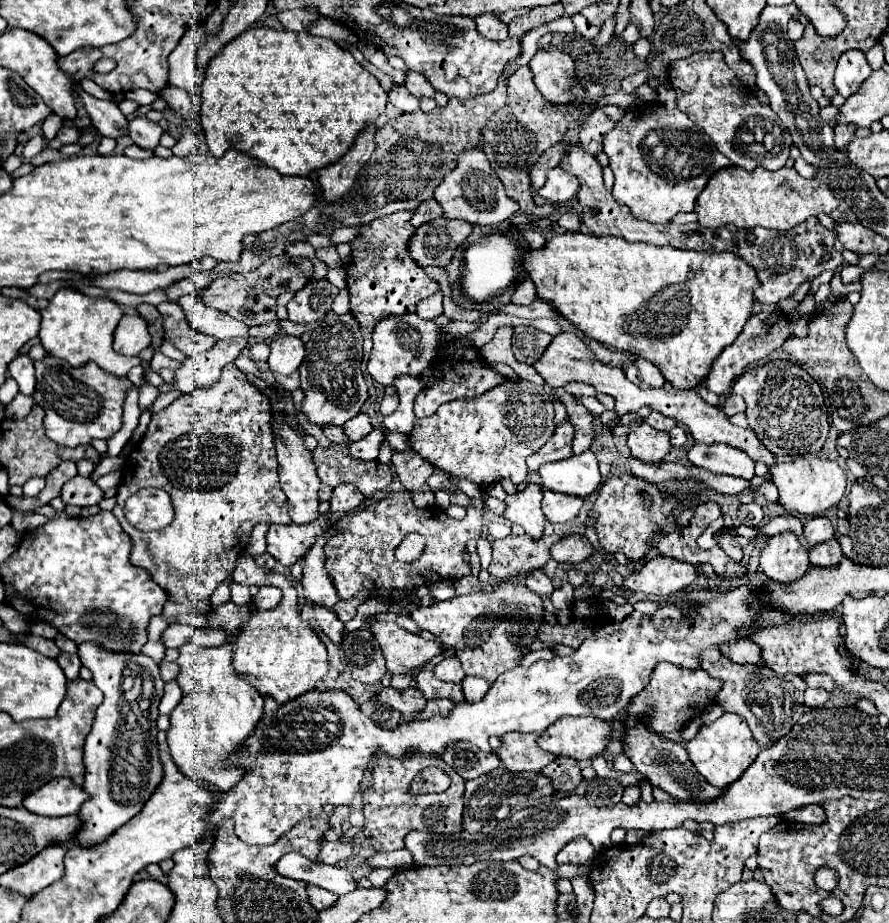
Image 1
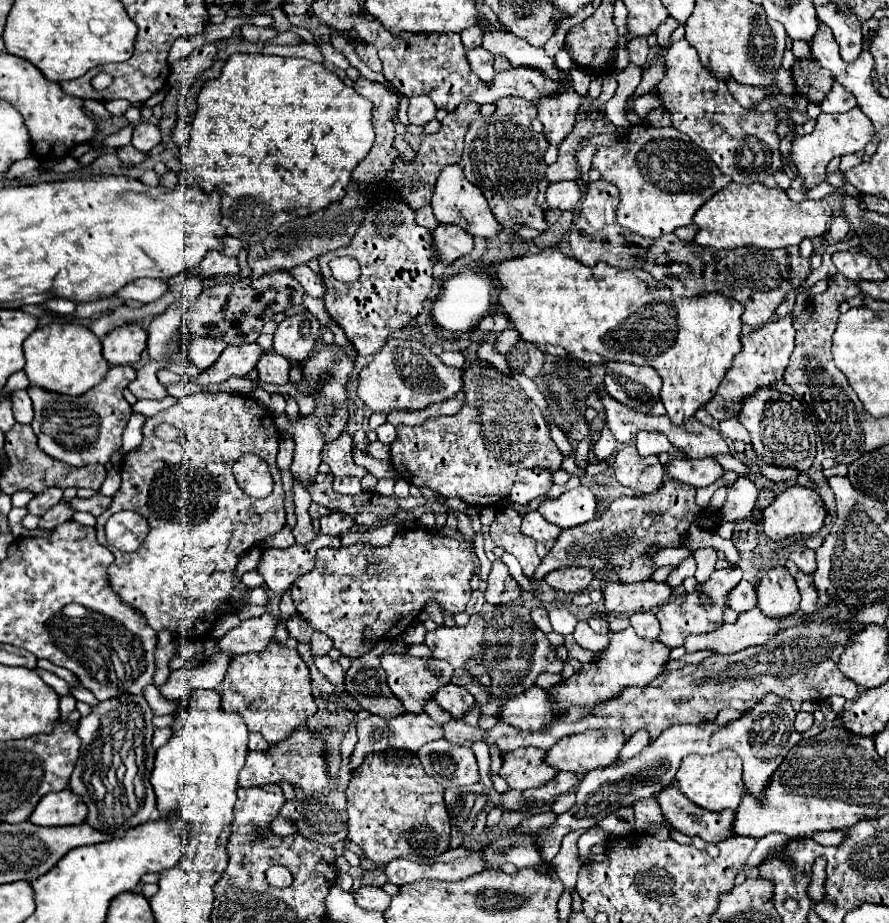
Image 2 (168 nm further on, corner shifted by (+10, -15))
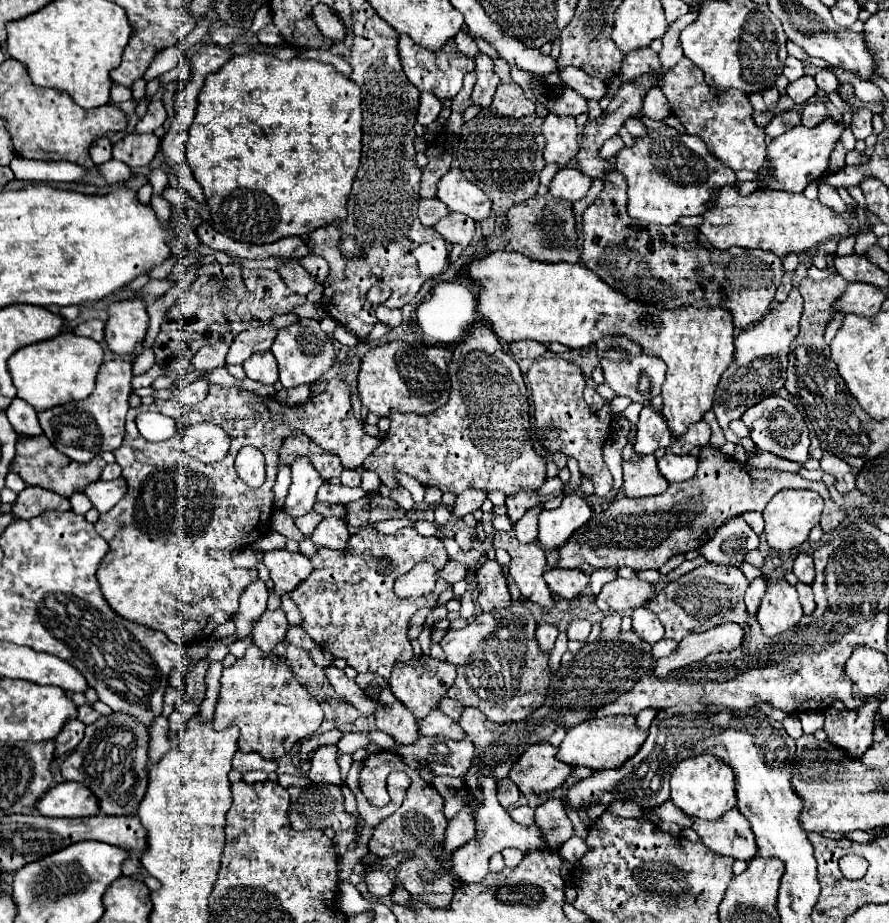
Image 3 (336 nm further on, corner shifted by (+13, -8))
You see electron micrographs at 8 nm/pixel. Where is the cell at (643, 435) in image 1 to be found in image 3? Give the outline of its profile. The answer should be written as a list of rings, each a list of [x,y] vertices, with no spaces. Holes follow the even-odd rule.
[[[632,455],[622,465],[626,497],[650,497],[666,491],[668,481],[658,473],[654,455]]]

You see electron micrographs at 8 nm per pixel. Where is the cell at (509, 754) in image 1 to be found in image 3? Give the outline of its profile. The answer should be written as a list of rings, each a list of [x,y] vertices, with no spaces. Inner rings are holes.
[[[550,743],[532,745],[524,751],[524,755],[514,763],[510,771],[510,779],[522,793],[550,793],[560,789],[566,779],[572,775],[574,767],[558,761],[558,747]]]

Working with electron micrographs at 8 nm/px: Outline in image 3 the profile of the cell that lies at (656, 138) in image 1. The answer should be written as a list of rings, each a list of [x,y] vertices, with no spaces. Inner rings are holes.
[[[674,127],[650,131],[648,137],[636,139],[634,147],[620,149],[616,157],[616,171],[620,171],[628,179],[628,215],[634,219],[644,219],[660,225],[674,225],[684,215],[702,215],[716,203],[716,193],[722,187],[736,183],[734,171],[722,165],[722,161],[714,159],[702,139],[694,135],[684,135]]]

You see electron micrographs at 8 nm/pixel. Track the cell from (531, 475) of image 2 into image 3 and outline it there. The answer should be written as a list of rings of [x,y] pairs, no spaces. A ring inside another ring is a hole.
[[[518,491],[510,497],[506,497],[506,515],[512,525],[518,523],[518,519],[532,507],[536,507],[540,501],[546,501],[550,497],[538,497],[534,491]]]

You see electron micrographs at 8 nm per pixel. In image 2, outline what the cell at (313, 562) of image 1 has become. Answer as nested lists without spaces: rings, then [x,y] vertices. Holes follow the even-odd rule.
[[[299,614],[291,616],[287,622],[287,630],[289,630],[289,636],[299,640],[299,642],[309,642],[311,640],[311,634],[313,634],[313,628],[309,626],[309,622],[305,622]]]

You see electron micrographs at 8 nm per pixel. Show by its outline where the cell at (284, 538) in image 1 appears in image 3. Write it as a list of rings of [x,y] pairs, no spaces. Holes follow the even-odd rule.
[[[286,549],[266,551],[264,563],[270,569],[274,591],[278,595],[292,593],[312,573],[312,563],[308,557],[302,553],[290,553]]]

